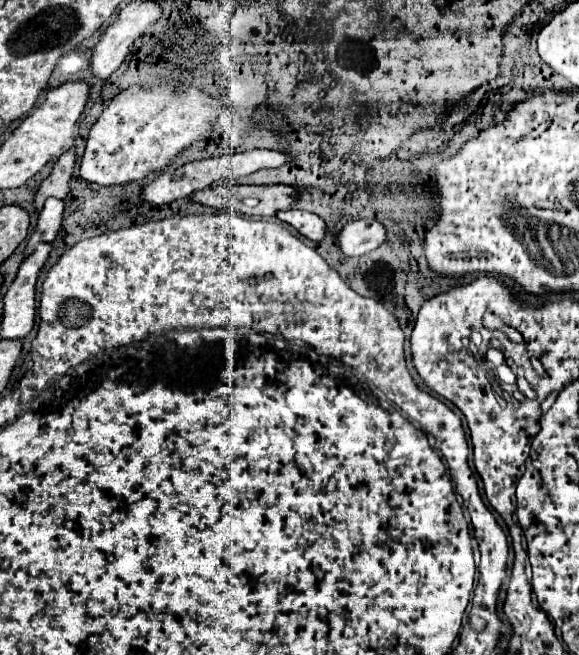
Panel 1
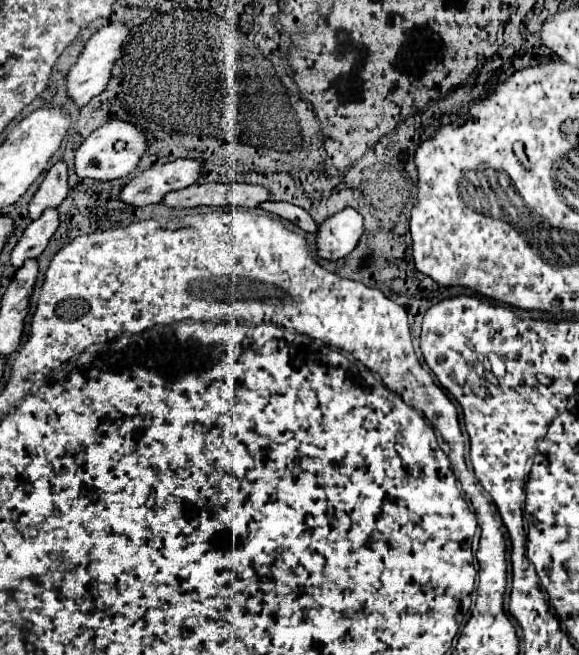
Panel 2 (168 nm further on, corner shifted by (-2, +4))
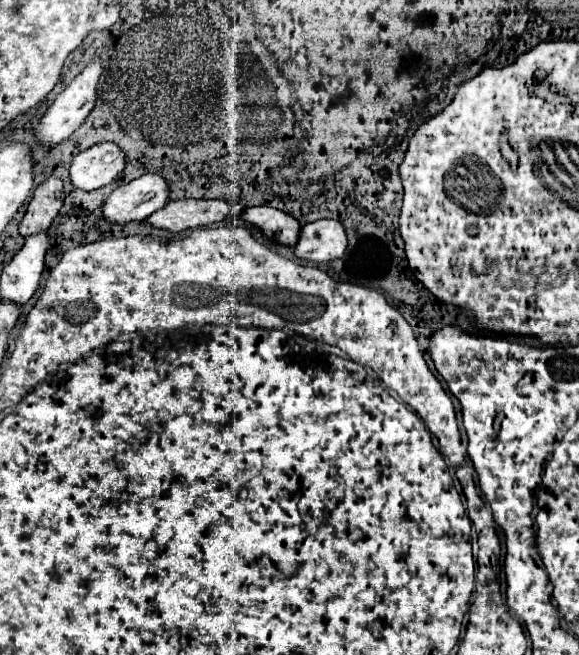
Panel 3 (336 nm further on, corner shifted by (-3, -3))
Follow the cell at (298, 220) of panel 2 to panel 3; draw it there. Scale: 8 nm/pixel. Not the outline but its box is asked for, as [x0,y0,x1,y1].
[242,207,302,245]

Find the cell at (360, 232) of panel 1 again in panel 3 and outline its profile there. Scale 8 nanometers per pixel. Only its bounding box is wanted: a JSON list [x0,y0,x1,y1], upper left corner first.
[294,219,348,263]

